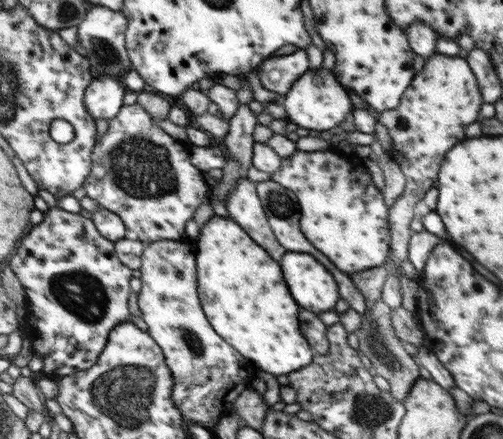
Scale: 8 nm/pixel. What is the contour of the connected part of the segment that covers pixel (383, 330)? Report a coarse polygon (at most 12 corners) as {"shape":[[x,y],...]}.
{"shape":[[381,299],[354,331],[360,350],[404,401],[421,377]]}

